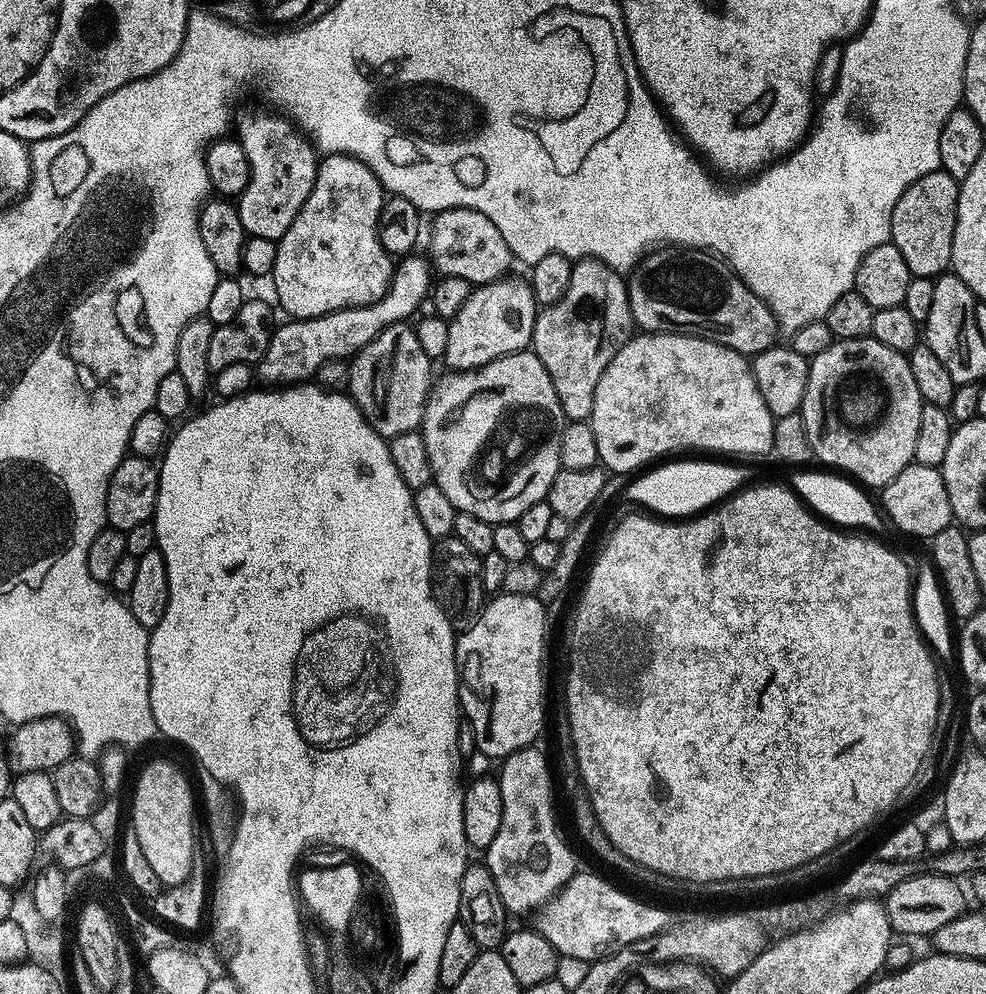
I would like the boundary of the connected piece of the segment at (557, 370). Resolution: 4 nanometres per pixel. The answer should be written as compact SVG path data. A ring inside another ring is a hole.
M580 266L573 267L572 281L566 294L556 304L549 304L536 317L536 328L532 331L531 347L543 361L552 380L556 383L556 393L564 407L565 417L572 422L584 422L592 415L594 406L594 390L598 386L598 378L602 378L606 363L606 352L600 347L604 344L604 320L599 316L600 300L608 296L608 284L604 280L591 280L584 276Z

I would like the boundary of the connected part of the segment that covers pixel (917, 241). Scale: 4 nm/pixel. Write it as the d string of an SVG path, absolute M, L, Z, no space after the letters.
M937 170L918 178L898 198L892 215L891 239L902 249L915 275L936 278L949 271L952 263L954 230L960 185L949 172Z

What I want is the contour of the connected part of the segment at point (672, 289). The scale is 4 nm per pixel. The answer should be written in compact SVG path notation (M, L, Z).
M668 246L663 250L649 251L638 265L639 272L640 285L629 290L627 303L630 306L638 306L644 302L646 304L658 302L658 304L672 306L674 310L686 314L686 318L684 318L684 316L678 316L678 312L674 312L670 320L664 320L664 322L672 324L672 332L682 332L685 336L702 336L709 340L716 340L720 344L726 344L728 348L735 349L736 352L745 354L759 354L777 343L778 320L773 315L772 309L769 308L768 301L759 296L750 285L744 283L743 276L717 253L702 248Z

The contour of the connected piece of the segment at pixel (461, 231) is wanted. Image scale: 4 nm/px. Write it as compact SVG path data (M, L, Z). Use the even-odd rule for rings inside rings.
M448 208L435 213L432 224L431 263L437 273L466 278L473 286L491 284L505 275L508 263L513 263L512 251L506 246L506 238L486 216L473 208Z

